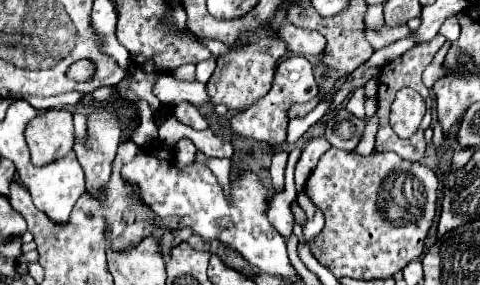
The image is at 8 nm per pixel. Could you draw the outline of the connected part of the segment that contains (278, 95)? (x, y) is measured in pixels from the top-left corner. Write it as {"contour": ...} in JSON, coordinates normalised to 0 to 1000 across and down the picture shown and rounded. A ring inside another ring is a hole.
{"contour":[[[631,196],[594,204],[573,253],[565,316],[548,344],[540,344],[519,386],[510,386],[506,400],[490,400],[481,414],[481,463],[502,470],[510,484],[531,484],[560,512],[581,512],[585,498],[594,498],[594,470],[598,470],[598,428],[602,428],[598,372],[615,358],[644,358],[648,344],[656,344],[660,316],[665,316],[665,295],[652,274],[648,218]]]}

